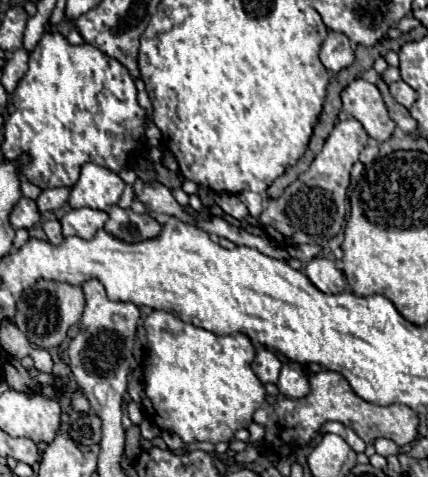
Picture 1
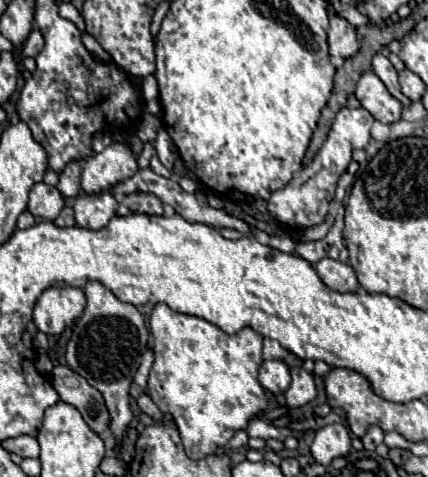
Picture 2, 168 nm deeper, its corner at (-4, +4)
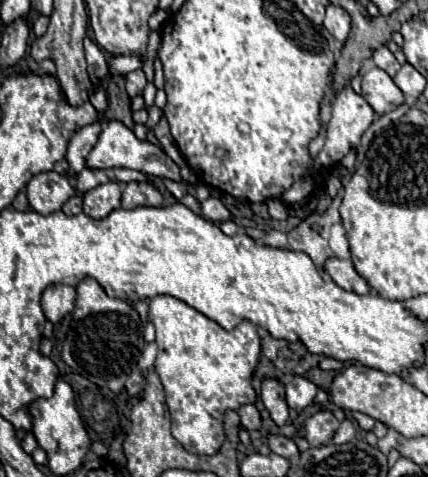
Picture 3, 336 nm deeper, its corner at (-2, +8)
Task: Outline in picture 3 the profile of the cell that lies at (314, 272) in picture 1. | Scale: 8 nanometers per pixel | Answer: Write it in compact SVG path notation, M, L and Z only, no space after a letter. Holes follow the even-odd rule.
M328 258L324 262L324 270L330 274L330 278L344 290L366 294L370 288L364 278L354 270L352 260L340 260L340 258Z

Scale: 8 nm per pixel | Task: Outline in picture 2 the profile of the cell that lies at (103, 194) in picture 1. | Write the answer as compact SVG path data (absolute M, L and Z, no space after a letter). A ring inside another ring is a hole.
M114 142L82 162L82 190L88 194L108 190L138 170L136 154L126 144Z

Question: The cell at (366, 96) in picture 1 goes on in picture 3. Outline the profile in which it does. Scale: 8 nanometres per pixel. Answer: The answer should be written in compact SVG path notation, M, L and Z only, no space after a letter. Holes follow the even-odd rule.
M372 68L372 70L364 72L364 76L362 76L362 98L380 116L396 110L404 102L402 90L380 68Z

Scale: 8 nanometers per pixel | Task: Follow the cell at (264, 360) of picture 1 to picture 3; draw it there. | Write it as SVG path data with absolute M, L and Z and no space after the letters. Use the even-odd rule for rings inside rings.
M278 376L264 378L260 398L262 398L264 406L268 408L272 420L276 422L276 426L282 428L288 420L288 404L286 404L286 392L284 392L282 378L278 378Z

